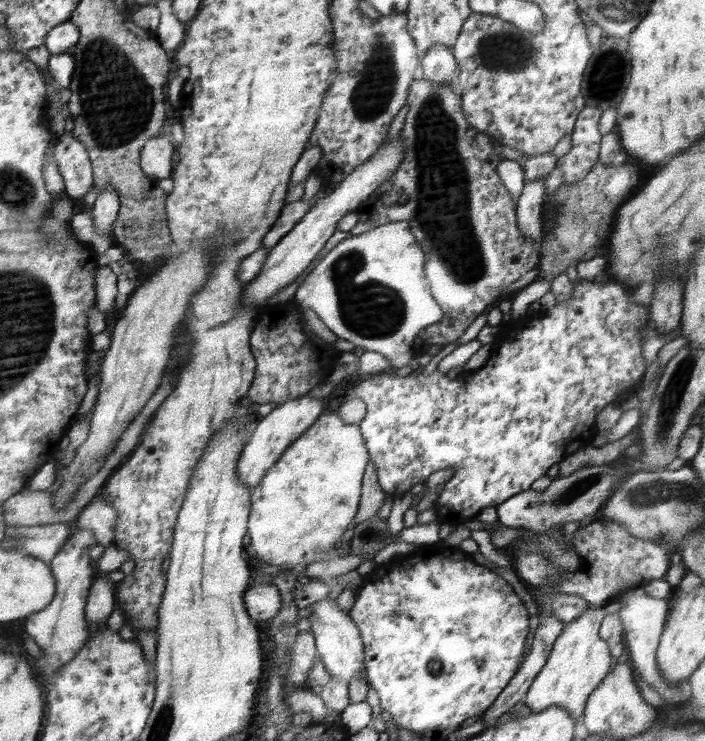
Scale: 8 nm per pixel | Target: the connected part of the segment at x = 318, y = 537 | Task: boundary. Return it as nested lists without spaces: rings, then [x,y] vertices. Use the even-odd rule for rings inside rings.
[[[326,412],[287,448],[279,461],[268,469],[263,482],[251,491],[253,503],[248,517],[248,532],[254,557],[270,565],[284,564],[287,568],[298,569],[298,573],[318,558],[323,560],[320,554],[331,552],[356,516],[364,468],[369,462],[369,452],[358,424],[344,424],[337,412]]]

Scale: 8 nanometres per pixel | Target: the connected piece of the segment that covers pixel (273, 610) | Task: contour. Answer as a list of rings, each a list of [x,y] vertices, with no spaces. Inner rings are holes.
[[[253,584],[247,588],[244,597],[247,613],[253,619],[256,619],[256,623],[261,620],[270,621],[282,608],[281,594],[279,593],[278,587],[274,584]]]

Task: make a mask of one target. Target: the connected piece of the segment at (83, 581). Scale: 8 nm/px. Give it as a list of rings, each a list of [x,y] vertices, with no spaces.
[[[88,528],[75,529],[70,536],[68,543],[64,544],[60,549],[60,554],[51,562],[52,568],[55,571],[56,578],[59,583],[59,593],[55,596],[50,606],[41,610],[39,613],[31,614],[28,618],[27,626],[29,634],[35,638],[37,644],[42,648],[44,660],[39,660],[37,666],[40,666],[38,673],[44,676],[46,680],[48,677],[44,675],[41,670],[45,669],[46,664],[50,668],[54,667],[55,672],[60,670],[67,662],[74,660],[79,654],[79,650],[86,645],[88,638],[88,628],[86,626],[86,608],[88,592],[91,592],[92,576],[94,576],[94,568],[92,568],[92,561],[88,556],[88,548],[92,544],[96,544],[94,534]]]

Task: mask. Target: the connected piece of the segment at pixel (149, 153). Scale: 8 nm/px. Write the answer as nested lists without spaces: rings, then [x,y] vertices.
[[[155,136],[150,138],[144,148],[142,148],[142,156],[140,156],[140,166],[142,170],[150,177],[162,178],[171,177],[172,169],[172,152],[174,152],[176,144],[168,141],[166,136]]]

